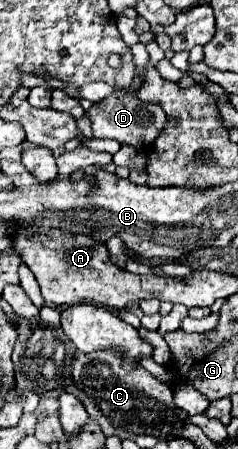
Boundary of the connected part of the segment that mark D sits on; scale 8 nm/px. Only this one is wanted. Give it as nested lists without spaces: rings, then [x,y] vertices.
[[[112,95],[100,103],[94,103],[86,113],[90,115],[94,137],[116,139],[118,143],[130,143],[134,147],[144,147],[144,145],[148,147],[160,135],[166,121],[166,113],[162,111],[160,105],[142,103],[134,95],[124,95],[124,97]]]

